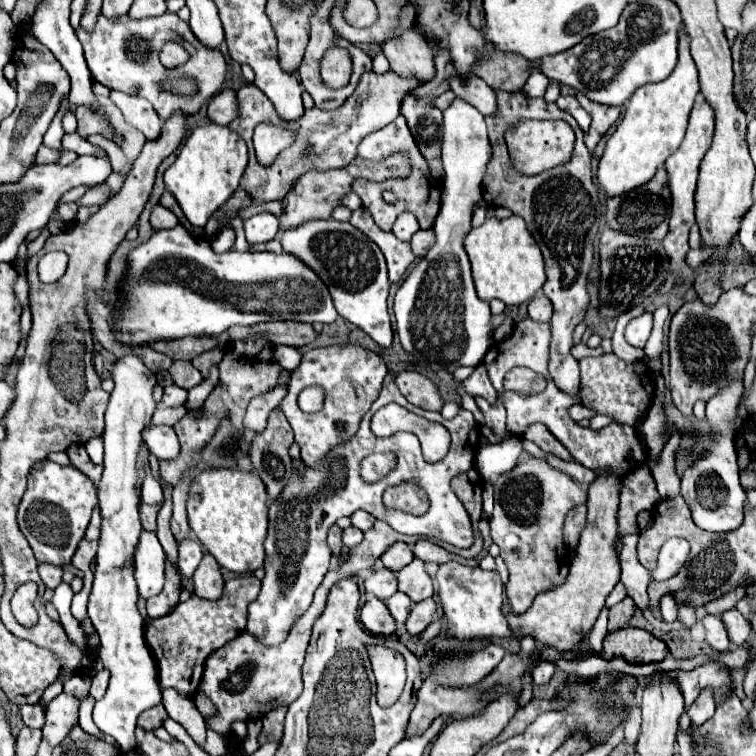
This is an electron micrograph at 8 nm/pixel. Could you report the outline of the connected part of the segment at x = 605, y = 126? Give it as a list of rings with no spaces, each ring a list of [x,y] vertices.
[[[561,86],[561,94],[563,94],[563,96],[565,96],[565,94],[575,94],[575,98],[581,102],[581,106],[591,114],[593,122],[591,122],[591,128],[589,128],[589,132],[587,132],[587,136],[585,136],[585,146],[593,152],[595,146],[597,146],[597,142],[601,140],[601,136],[603,136],[603,134],[615,124],[615,120],[619,118],[621,108],[617,108],[617,106],[603,106],[603,104],[597,104],[597,102],[593,102],[593,100],[587,100],[581,92],[571,90],[569,86]]]

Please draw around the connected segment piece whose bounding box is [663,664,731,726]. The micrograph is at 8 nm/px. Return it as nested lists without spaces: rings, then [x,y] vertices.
[[[703,664],[693,670],[669,670],[669,672],[663,672],[663,676],[675,680],[677,686],[681,688],[681,694],[685,700],[685,712],[681,714],[681,720],[679,720],[681,726],[687,724],[687,708],[699,696],[701,688],[711,686],[715,690],[715,702],[721,702],[723,696],[731,692],[729,672],[723,670],[719,664]]]

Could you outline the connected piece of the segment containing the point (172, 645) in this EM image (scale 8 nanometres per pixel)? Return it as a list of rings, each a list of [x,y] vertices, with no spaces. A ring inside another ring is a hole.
[[[253,574],[237,576],[225,582],[223,598],[211,602],[193,594],[187,602],[177,604],[171,614],[157,620],[151,620],[145,614],[145,600],[139,600],[137,606],[145,618],[145,640],[159,666],[159,684],[163,688],[175,688],[185,696],[193,696],[201,684],[205,658],[243,632],[247,624],[247,604],[257,598],[259,588],[261,582]]]

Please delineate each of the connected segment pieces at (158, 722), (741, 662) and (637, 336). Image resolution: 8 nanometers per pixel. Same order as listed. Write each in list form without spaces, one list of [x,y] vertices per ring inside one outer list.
[[[159,704],[159,706],[155,706],[155,708],[149,708],[149,710],[145,710],[141,716],[139,716],[139,726],[141,728],[145,728],[145,730],[153,730],[153,728],[157,728],[157,726],[163,726],[163,720],[167,718],[167,710],[165,710],[165,706],[163,704]]]
[[[743,644],[743,646],[731,648],[727,654],[723,654],[719,658],[719,662],[727,664],[729,668],[741,668],[747,664],[747,658],[749,658],[749,650],[747,650],[747,644]]]
[[[643,312],[641,316],[633,318],[627,328],[625,328],[625,340],[635,346],[635,348],[643,348],[649,334],[651,334],[651,326],[653,326],[653,316],[651,312]]]

